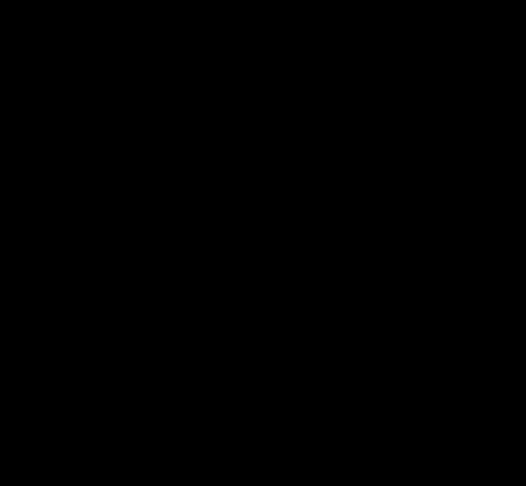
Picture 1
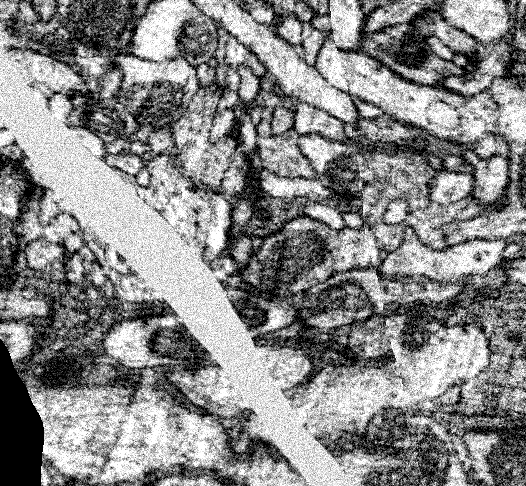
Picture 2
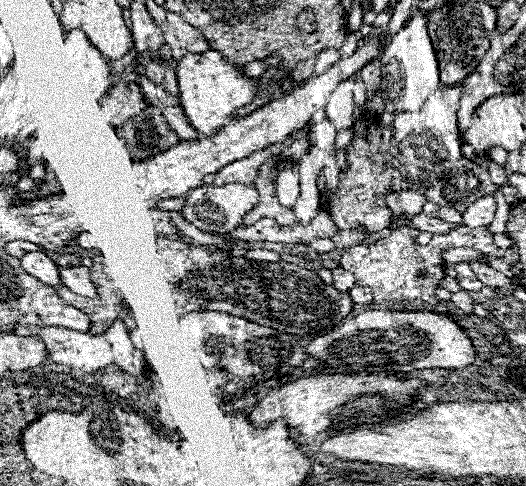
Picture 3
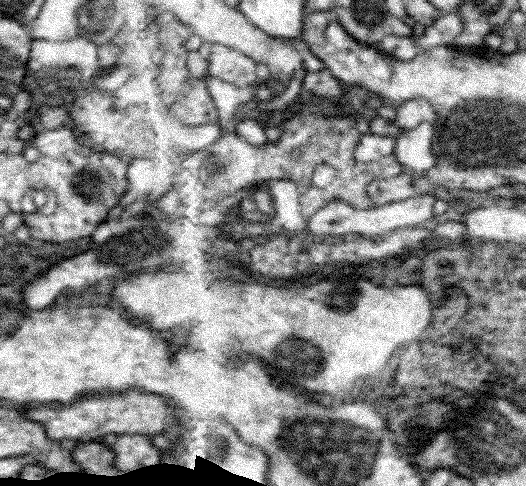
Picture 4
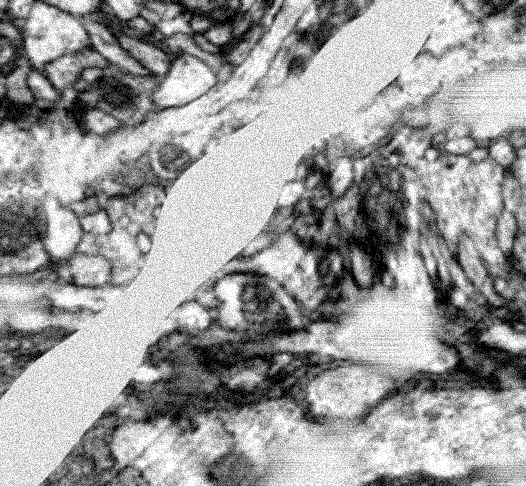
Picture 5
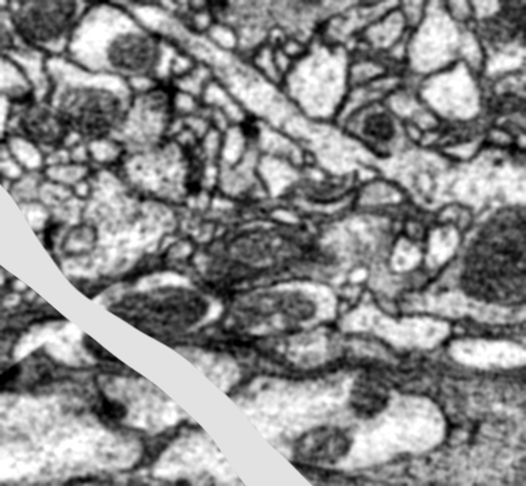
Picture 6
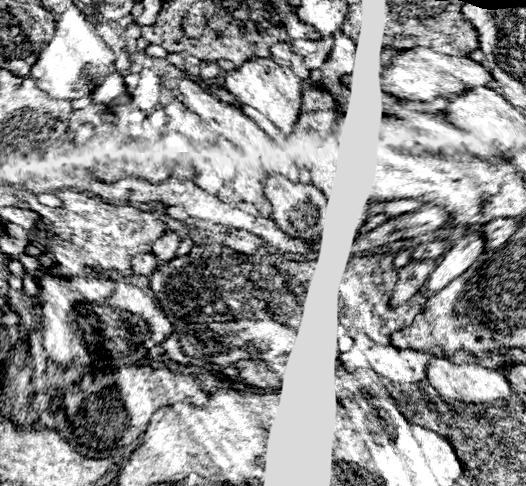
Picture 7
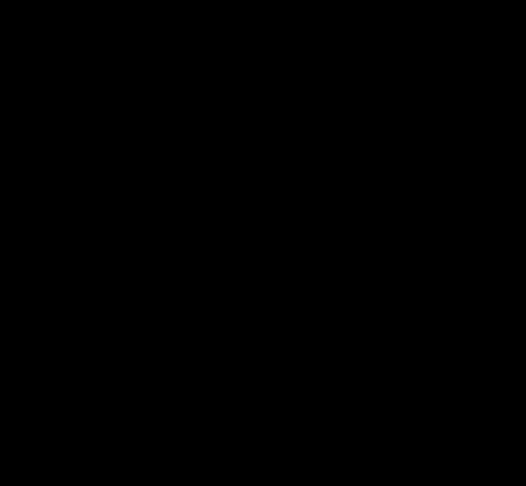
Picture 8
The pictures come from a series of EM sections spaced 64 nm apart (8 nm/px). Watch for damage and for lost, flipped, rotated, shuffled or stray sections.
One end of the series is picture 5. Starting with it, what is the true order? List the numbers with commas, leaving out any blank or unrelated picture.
5, 4, 2, 6, 3, 7

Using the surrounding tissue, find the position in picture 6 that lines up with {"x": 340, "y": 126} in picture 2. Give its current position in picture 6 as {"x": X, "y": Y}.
{"x": 300, "y": 155}

